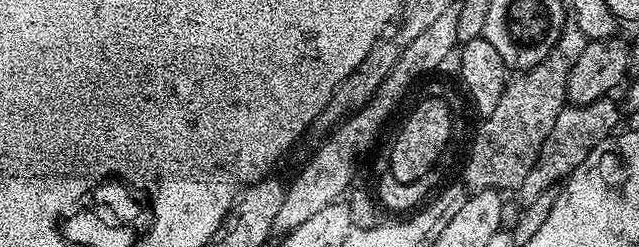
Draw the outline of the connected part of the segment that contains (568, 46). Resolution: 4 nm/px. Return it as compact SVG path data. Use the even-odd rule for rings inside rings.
M564 34L541 63L508 79L501 102L497 102L497 110L493 110L493 114L489 114L476 130L471 153L467 156L463 176L471 190L515 190L521 182L525 182L525 174L529 174L537 162L541 146L549 130L553 130L557 114L565 107L567 75L581 50L585 50L587 41L586 36Z

